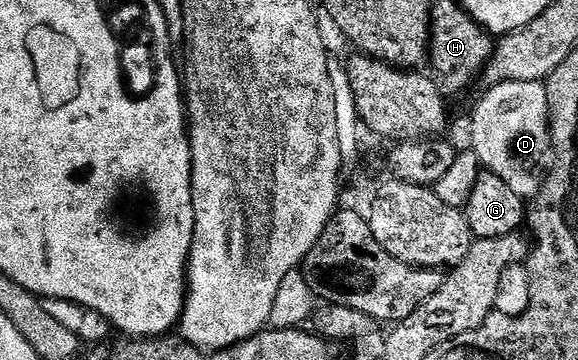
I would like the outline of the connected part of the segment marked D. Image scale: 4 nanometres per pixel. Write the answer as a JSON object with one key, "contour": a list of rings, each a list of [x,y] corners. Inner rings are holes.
{"contour":[[[508,81],[485,92],[470,119],[470,143],[477,162],[505,181],[523,201],[533,199],[540,189],[552,158],[548,97],[542,83]]]}

